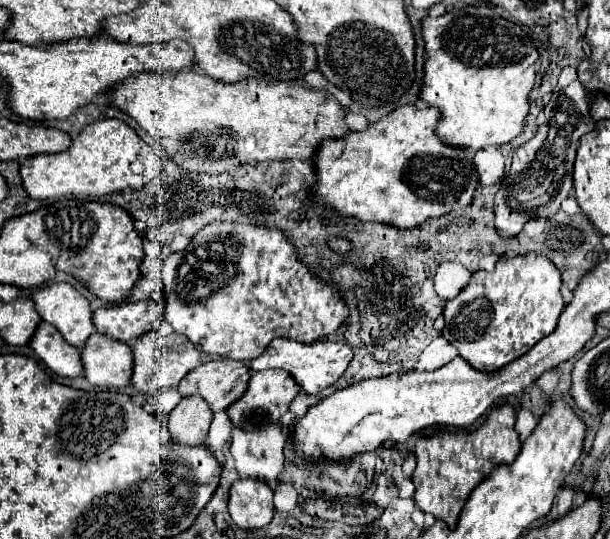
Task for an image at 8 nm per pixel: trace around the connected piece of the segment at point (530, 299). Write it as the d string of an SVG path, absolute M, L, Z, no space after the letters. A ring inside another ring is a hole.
M538 253L516 255L512 259L498 259L494 271L476 271L470 283L446 303L444 319L446 327L442 335L458 349L460 357L464 357L478 371L496 371L514 359L522 357L530 351L542 337L556 329L556 321L564 311L566 303L560 295L560 271L556 265Z

